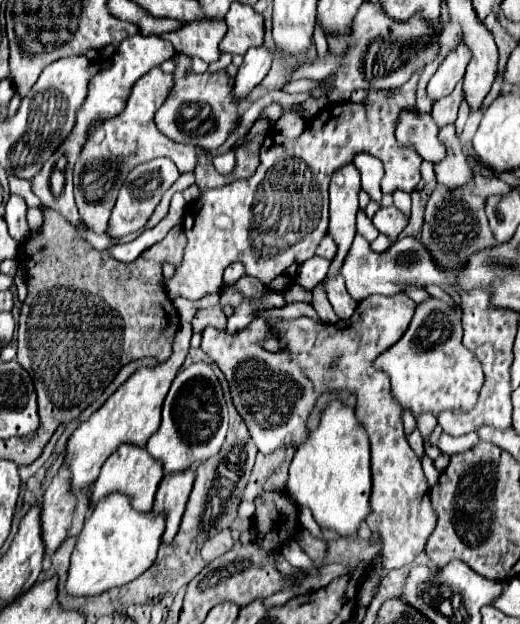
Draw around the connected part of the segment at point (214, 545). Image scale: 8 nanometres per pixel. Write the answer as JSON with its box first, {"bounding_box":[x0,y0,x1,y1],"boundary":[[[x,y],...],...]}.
{"bounding_box":[202,528,236,564],"boundary":[[[224,528],[224,530],[220,530],[218,534],[210,536],[210,538],[204,542],[204,546],[202,546],[202,558],[204,558],[204,562],[210,564],[210,562],[216,560],[218,556],[226,554],[228,550],[232,550],[234,542],[236,542],[236,540],[234,540],[234,536],[232,536],[232,532],[230,532],[228,528]]]}

